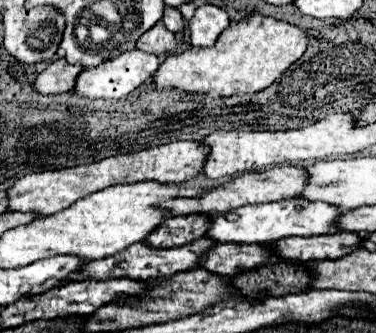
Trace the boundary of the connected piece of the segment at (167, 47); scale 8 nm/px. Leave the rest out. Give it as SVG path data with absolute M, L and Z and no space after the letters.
M158 21L152 29L148 29L138 41L136 47L140 51L148 51L154 55L166 55L176 51L176 39L174 33L170 33L162 21Z

